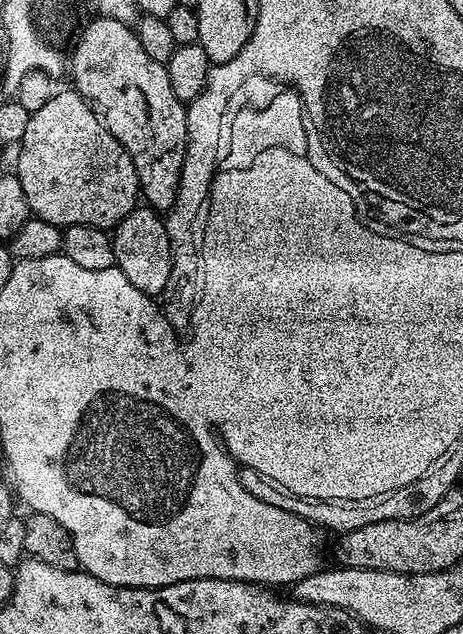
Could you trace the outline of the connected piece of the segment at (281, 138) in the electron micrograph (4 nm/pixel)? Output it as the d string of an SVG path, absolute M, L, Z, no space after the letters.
M291 88L281 90L284 91L274 95L265 106L260 106L257 110L240 110L237 114L235 111L231 115L230 129L226 134L226 149L219 159L218 169L221 172L242 168L246 162L250 162L256 150L266 150L266 152L280 150L299 158L301 162L307 162L311 158L310 127L306 121L304 101Z

